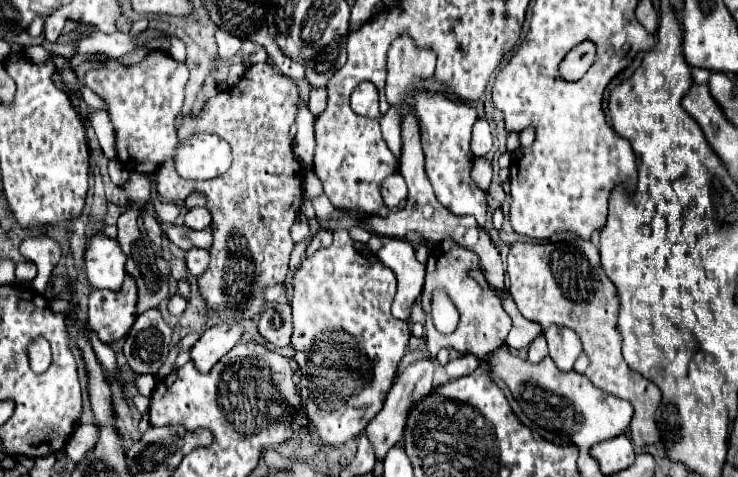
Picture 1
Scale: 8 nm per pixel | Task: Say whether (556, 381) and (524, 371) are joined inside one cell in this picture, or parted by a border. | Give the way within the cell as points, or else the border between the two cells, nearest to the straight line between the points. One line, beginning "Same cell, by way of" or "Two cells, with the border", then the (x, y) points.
Same cell, by way of (541, 372)

